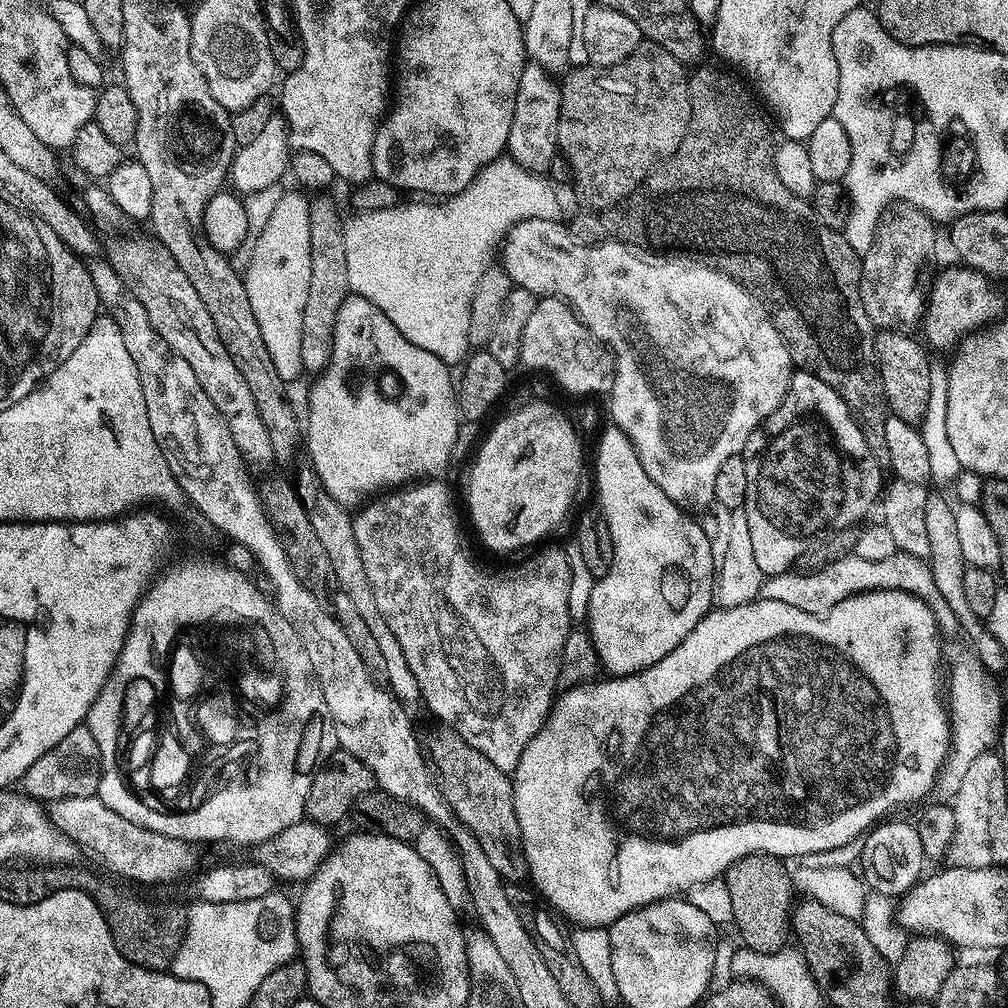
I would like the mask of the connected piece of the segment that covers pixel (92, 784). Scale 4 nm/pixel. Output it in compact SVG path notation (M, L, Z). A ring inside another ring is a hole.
M87 723L79 724L58 746L46 750L30 770L26 770L22 781L23 795L37 802L51 802L66 798L86 798L96 795L100 785L100 751L94 734L90 734Z

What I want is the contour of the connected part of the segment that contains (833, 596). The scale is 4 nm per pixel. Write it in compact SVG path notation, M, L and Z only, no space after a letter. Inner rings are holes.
M899 550L890 558L882 558L882 562L870 562L867 558L858 558L853 554L846 558L838 558L838 562L830 562L826 570L807 574L789 570L777 576L769 576L760 588L760 596L765 600L786 602L786 606L794 606L806 614L824 616L831 608L838 606L838 602L857 596L859 592L876 592L879 588L913 592L916 596L921 596L937 615L941 633L947 634L956 627L956 623L949 619L946 600L934 584L929 565Z

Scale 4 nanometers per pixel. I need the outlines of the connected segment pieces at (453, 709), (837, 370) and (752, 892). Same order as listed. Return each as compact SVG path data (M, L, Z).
M436 478L427 482L416 482L403 490L381 495L365 503L355 513L352 522L354 538L358 538L358 550L362 550L362 566L366 566L366 578L370 578L374 602L378 610L382 610L382 618L386 618L386 626L394 630L394 638L398 638L402 645L402 654L406 654L406 663L414 670L414 678L418 678L418 690L423 707L428 707L444 726L457 732L467 744L474 746L478 754L490 758L490 762L494 762L498 770L511 774L515 772L526 746L530 746L530 738L534 738L534 734L538 734L538 730L542 730L542 726L547 722L548 714L554 705L554 695L557 693L560 678L562 650L574 624L570 614L570 562L566 562L563 547L541 547L536 550L541 552L533 551L533 556L529 560L524 560L513 568L500 568L497 572L483 568L472 557L472 548L460 529L460 520L456 517L456 508L452 505L452 496L448 493L447 486L440 483L444 482Z
M696 66L691 69L688 78L688 93L690 94L690 126L686 130L685 137L682 138L678 150L669 156L667 160L656 165L649 172L648 177L642 181L632 191L626 199L619 204L601 211L593 220L584 221L582 217L576 216L572 221L567 221L568 233L578 244L602 244L606 240L619 240L622 244L631 244L633 248L645 248L648 250L679 250L684 254L691 254L701 261L707 262L711 268L716 268L722 274L734 278L743 286L746 291L756 299L764 309L768 311L774 327L782 334L786 346L792 355L792 363L799 371L814 374L826 386L830 386L846 402L846 406L852 411L852 417L856 419L858 430L862 430L862 438L866 438L866 446L877 454L886 453L886 422L889 418L888 402L884 399L884 387L880 381L880 370L876 366L876 332L866 314L866 306L862 306L862 294L860 293L860 269L862 267L861 253L856 252L846 242L843 232L830 230L816 216L811 203L802 206L796 202L796 210L788 208L788 216L796 216L796 220L776 220L778 214L770 206L776 208L782 202L794 202L792 198L786 198L786 186L778 179L778 170L775 166L776 144L772 140L772 132L768 129L768 124L764 121L765 113L756 109L757 101L751 95L747 96L730 77L724 72L719 72L716 68L700 68Z
M755 852L753 856L743 856L741 860L735 860L722 873L724 888L728 891L728 908L732 911L732 920L740 931L740 940L748 947L752 954L770 956L773 952L779 952L790 940L790 911L794 906L794 887L789 869L784 869L785 861L778 856L765 856L762 852Z

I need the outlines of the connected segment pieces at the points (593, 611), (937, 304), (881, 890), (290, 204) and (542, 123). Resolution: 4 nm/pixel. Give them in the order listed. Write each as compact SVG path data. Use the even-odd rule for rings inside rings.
M608 426L601 434L600 445L596 448L596 496L610 530L612 565L608 573L596 581L590 594L586 630L605 673L633 676L635 672L654 666L654 662L662 662L662 658L677 648L686 634L690 634L694 626L708 615L714 604L718 560L714 552L712 556L712 544L703 526L691 520L685 509L670 502L670 498L654 486L654 478L642 470L642 462L638 462L630 438L615 426Z
M955 267L946 269L933 282L932 288L930 284L926 292L922 329L924 328L925 336L923 339L929 349L952 348L963 336L971 337L973 335L971 332L975 328L999 321L1001 319L999 316L1004 312L1004 300L1000 297L999 290L992 285L995 283L989 277L981 272L975 272L973 268ZM991 320L996 321L991 322Z
M891 820L877 823L865 835L865 848L859 858L858 868L865 885L873 893L899 898L921 879L926 861L922 850L922 838L918 838L915 823L903 824L900 820Z
M285 191L278 206L274 206L274 214L270 214L266 230L258 234L254 250L247 257L248 269L243 269L242 272L246 294L250 294L250 307L254 310L254 318L258 318L258 330L262 330L262 342L266 342L270 358L274 358L274 367L277 368L278 374L285 378L304 372L302 309L306 307L306 294L310 290L310 218L308 217L310 204L309 201L303 200L305 197L299 191L296 192Z
M525 63L522 78L518 78L518 94L514 102L514 122L510 122L507 155L526 170L547 173L552 159L557 159L558 114L560 113L560 84L553 73L541 64Z

